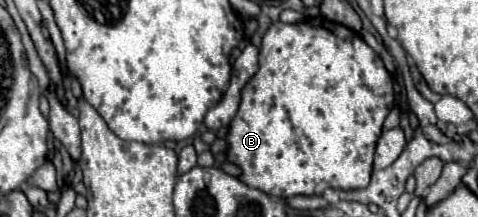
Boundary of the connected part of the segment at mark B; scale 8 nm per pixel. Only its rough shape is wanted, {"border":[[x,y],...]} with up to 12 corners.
{"border":[[276,21],[226,159],[274,199],[362,189],[394,103],[344,25]]}

